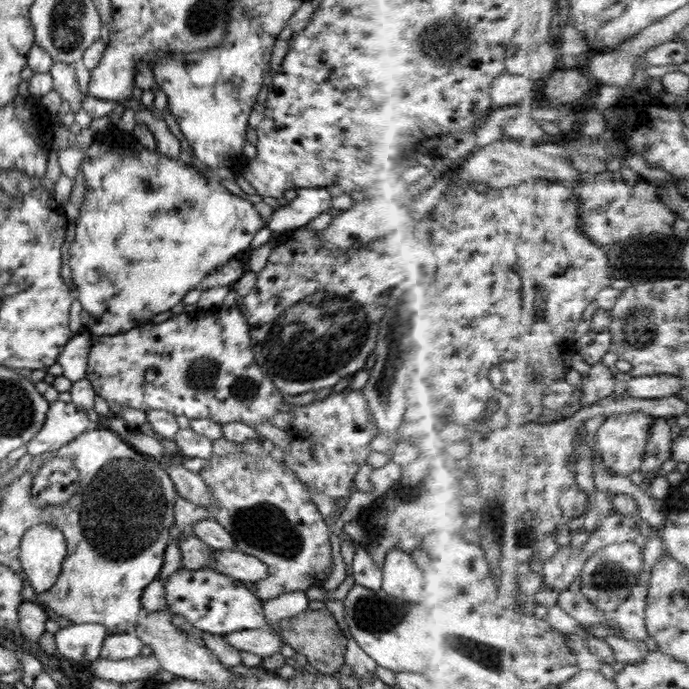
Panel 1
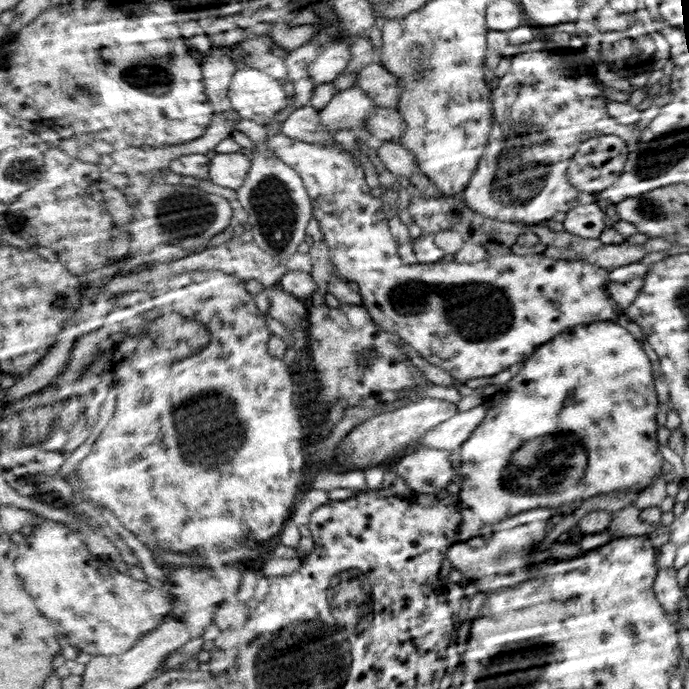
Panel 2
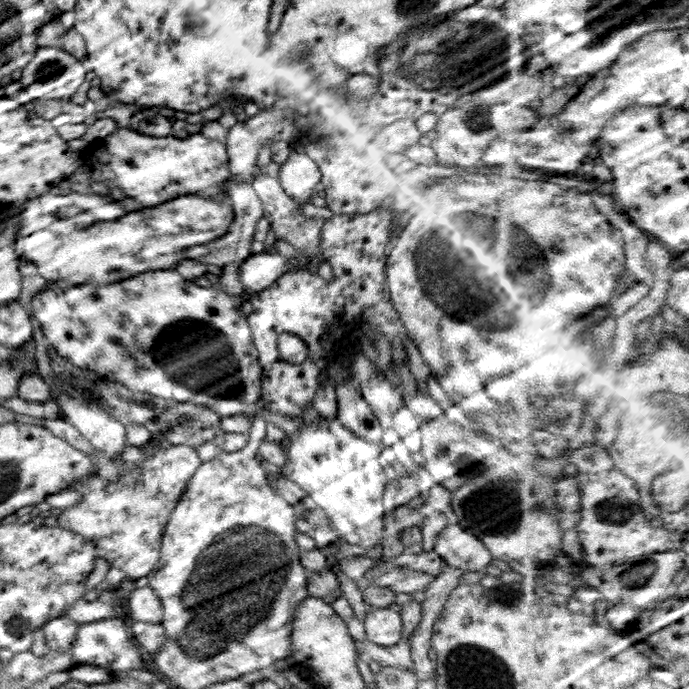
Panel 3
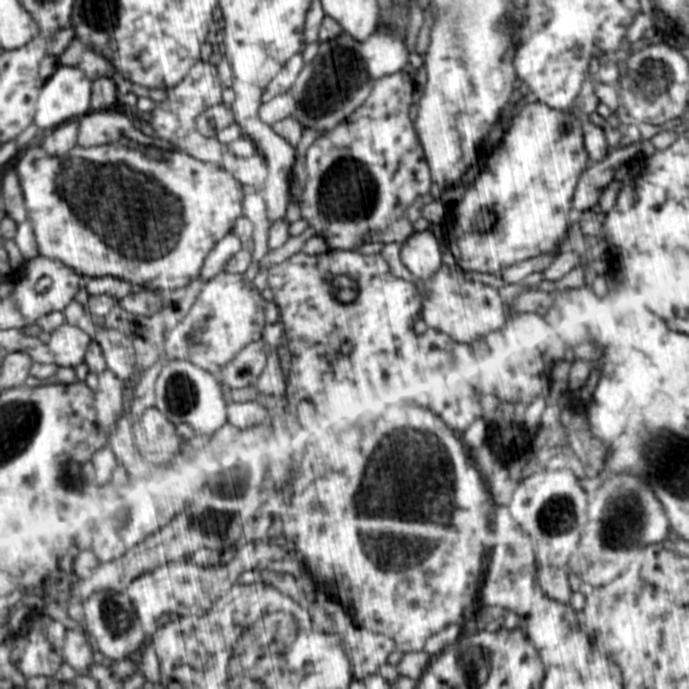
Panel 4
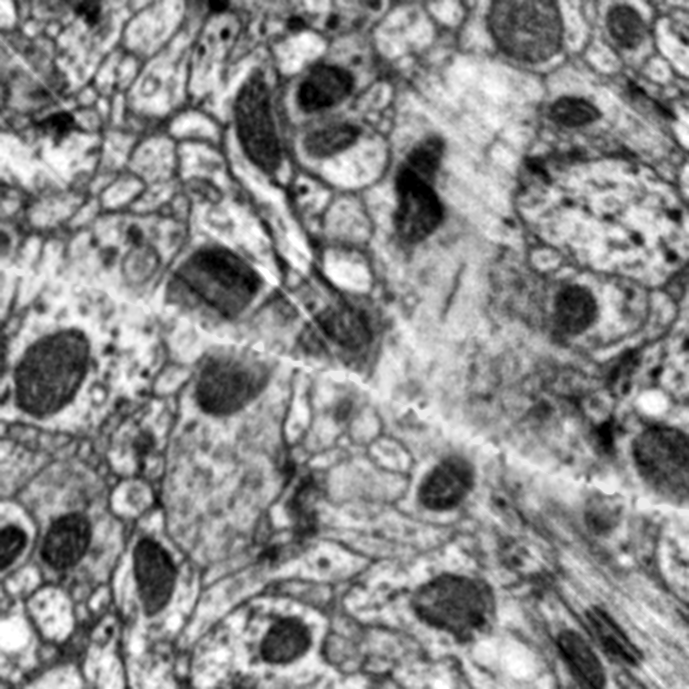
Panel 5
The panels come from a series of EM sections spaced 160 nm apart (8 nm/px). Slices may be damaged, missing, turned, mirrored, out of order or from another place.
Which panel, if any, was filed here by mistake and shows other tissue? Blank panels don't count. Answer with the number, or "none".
5

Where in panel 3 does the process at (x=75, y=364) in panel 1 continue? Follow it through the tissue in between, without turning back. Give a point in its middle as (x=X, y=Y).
(x=10, y=325)

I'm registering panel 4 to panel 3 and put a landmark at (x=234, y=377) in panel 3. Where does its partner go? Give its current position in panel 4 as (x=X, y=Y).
(x=325, y=224)

